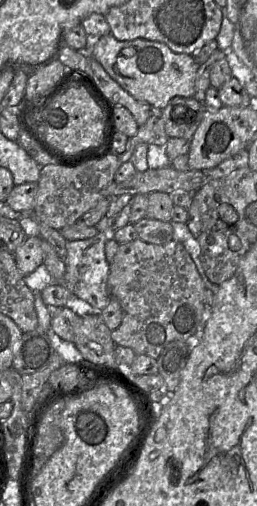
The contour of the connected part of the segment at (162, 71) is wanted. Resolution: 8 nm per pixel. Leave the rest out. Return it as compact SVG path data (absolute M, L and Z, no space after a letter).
M106 34L91 40L89 54L124 90L151 108L164 109L174 97L195 95L195 80L200 65L190 54L173 52L164 43L146 39L120 41Z

